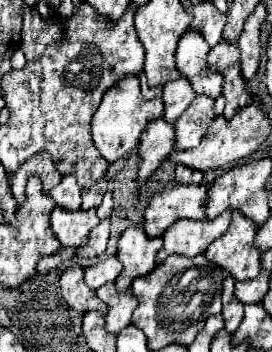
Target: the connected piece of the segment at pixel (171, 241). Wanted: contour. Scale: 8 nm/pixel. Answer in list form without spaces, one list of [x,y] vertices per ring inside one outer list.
[[[222,212],[216,220],[178,220],[162,236],[164,246],[158,252],[158,264],[172,254],[188,258],[204,254],[206,248],[226,232],[230,216],[232,212]]]

